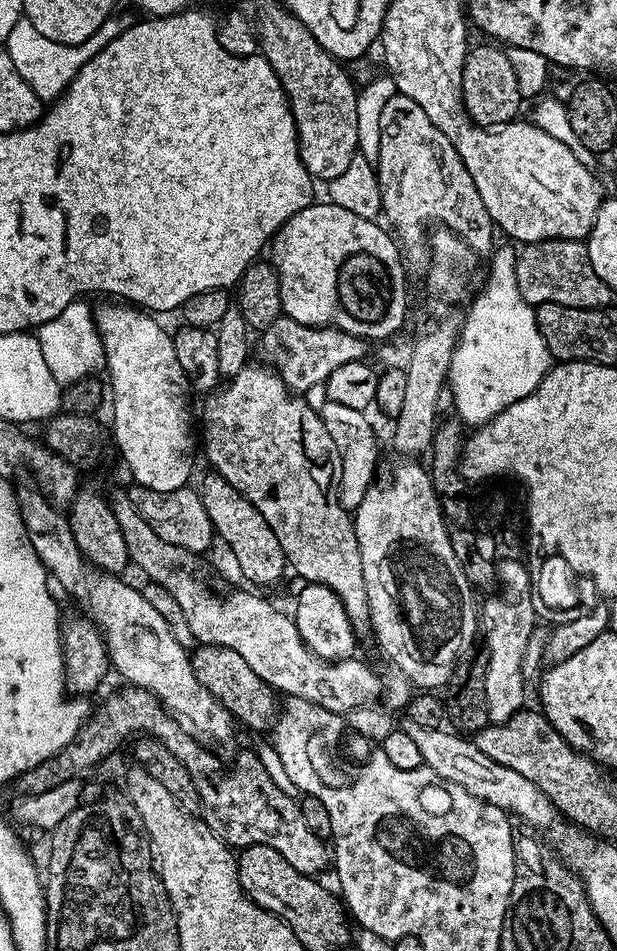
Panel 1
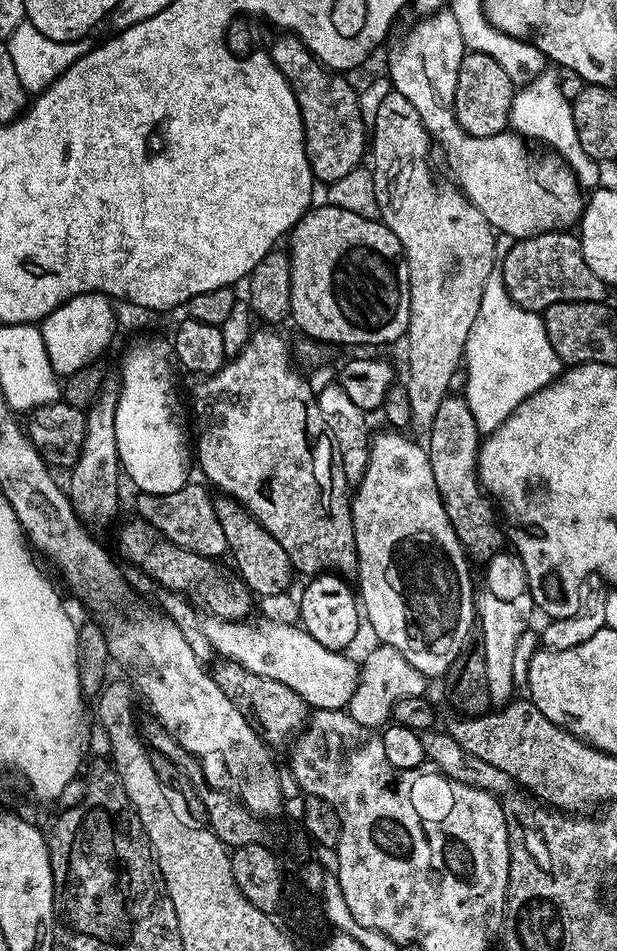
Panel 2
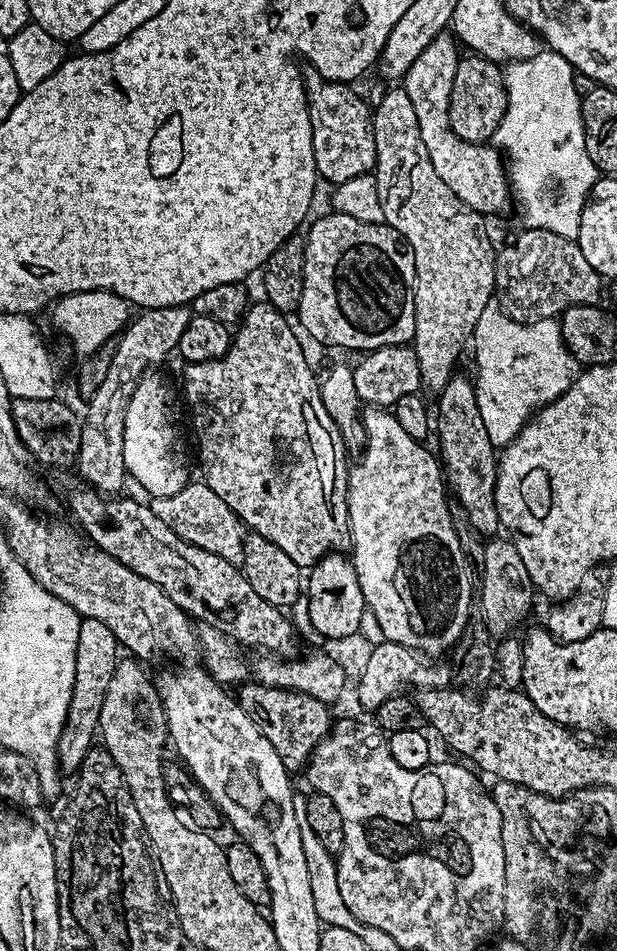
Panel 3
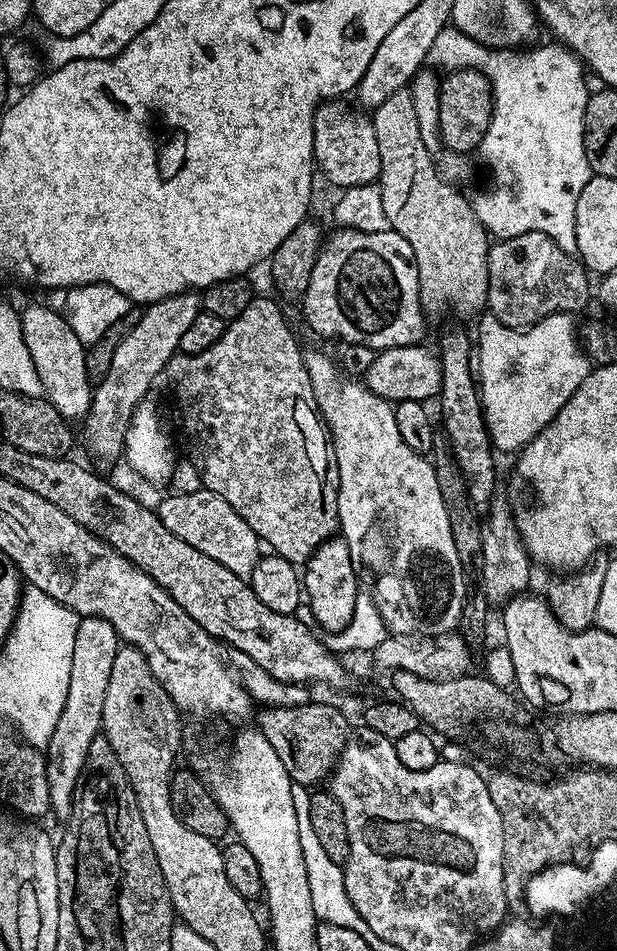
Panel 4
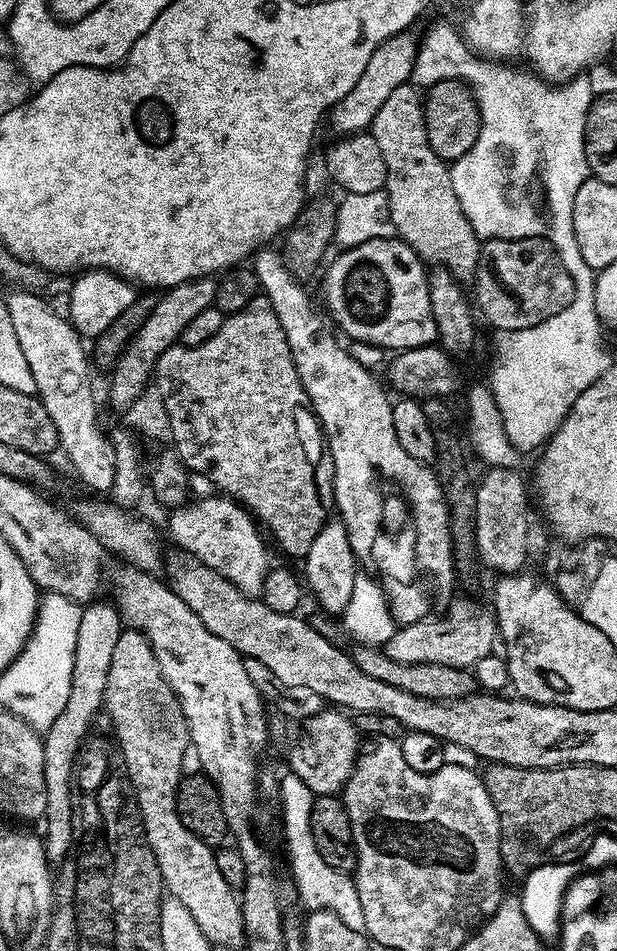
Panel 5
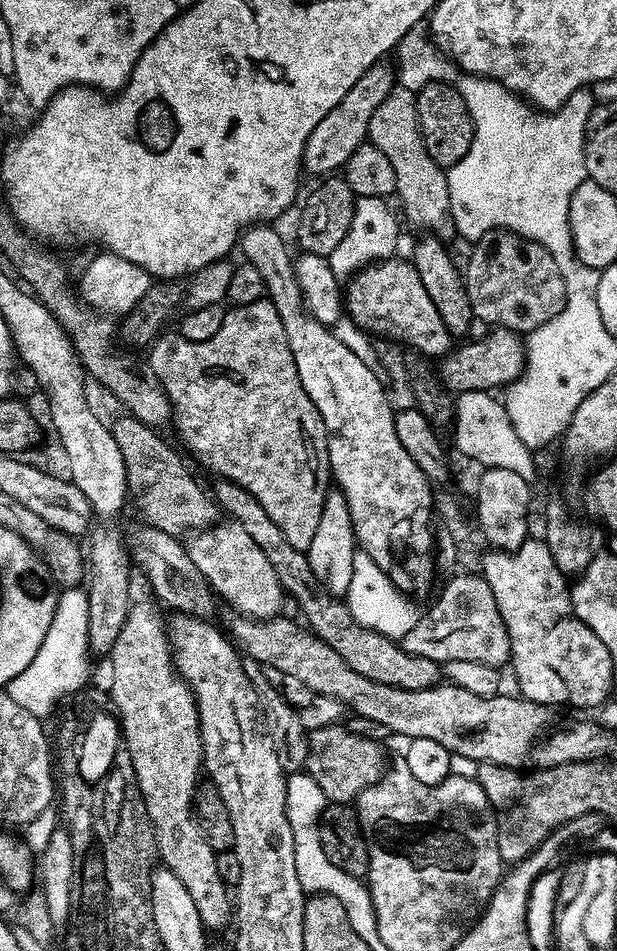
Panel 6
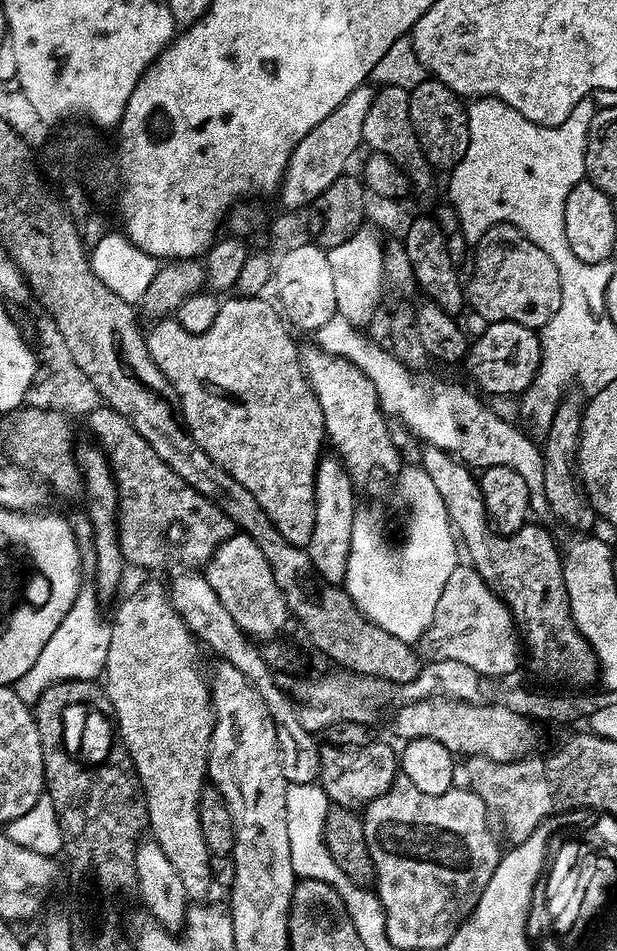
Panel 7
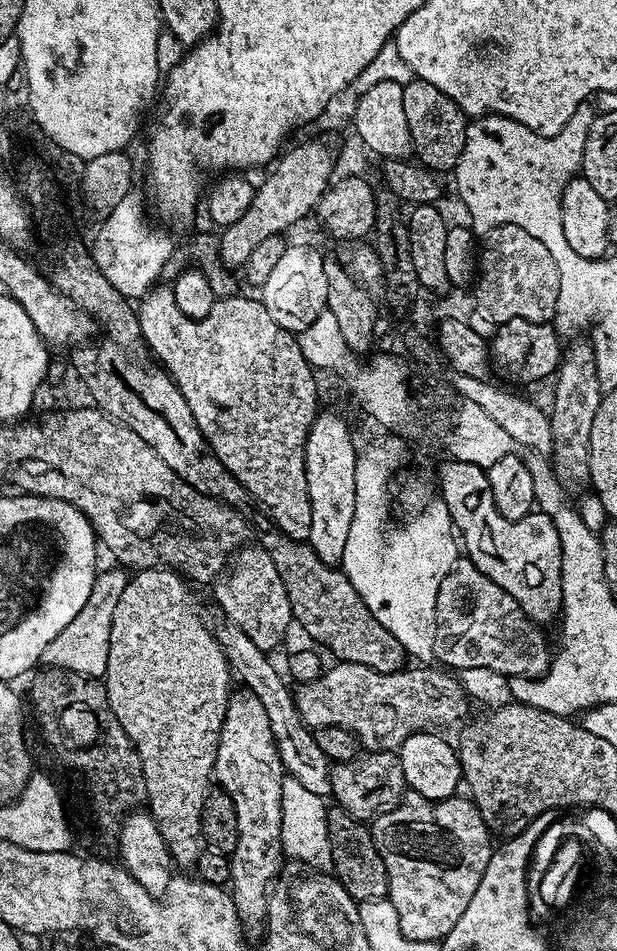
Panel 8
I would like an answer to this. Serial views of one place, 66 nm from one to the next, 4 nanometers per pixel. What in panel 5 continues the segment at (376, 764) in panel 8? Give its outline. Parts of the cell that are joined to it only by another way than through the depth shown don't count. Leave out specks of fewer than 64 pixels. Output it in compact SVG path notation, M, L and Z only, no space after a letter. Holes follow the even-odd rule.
M340 710L320 711L306 718L299 728L300 733L296 736L296 744L288 748L287 771L291 775L302 778L306 786L310 786L313 797L343 793L362 751L362 743L360 744L362 733L358 731L355 723Z

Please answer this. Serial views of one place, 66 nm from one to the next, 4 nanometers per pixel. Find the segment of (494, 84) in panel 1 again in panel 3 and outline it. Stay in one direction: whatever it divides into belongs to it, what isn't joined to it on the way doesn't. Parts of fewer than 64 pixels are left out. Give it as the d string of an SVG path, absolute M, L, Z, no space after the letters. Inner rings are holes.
M475 54L465 55L454 70L454 86L450 90L450 126L458 138L471 144L487 144L498 130L506 114L508 95L501 65Z

